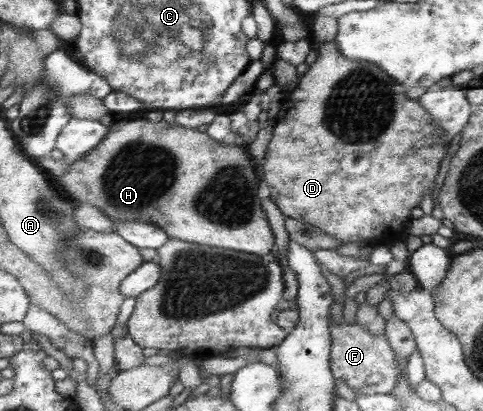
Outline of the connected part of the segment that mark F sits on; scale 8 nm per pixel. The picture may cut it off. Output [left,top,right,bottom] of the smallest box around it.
[332,320,400,395]

